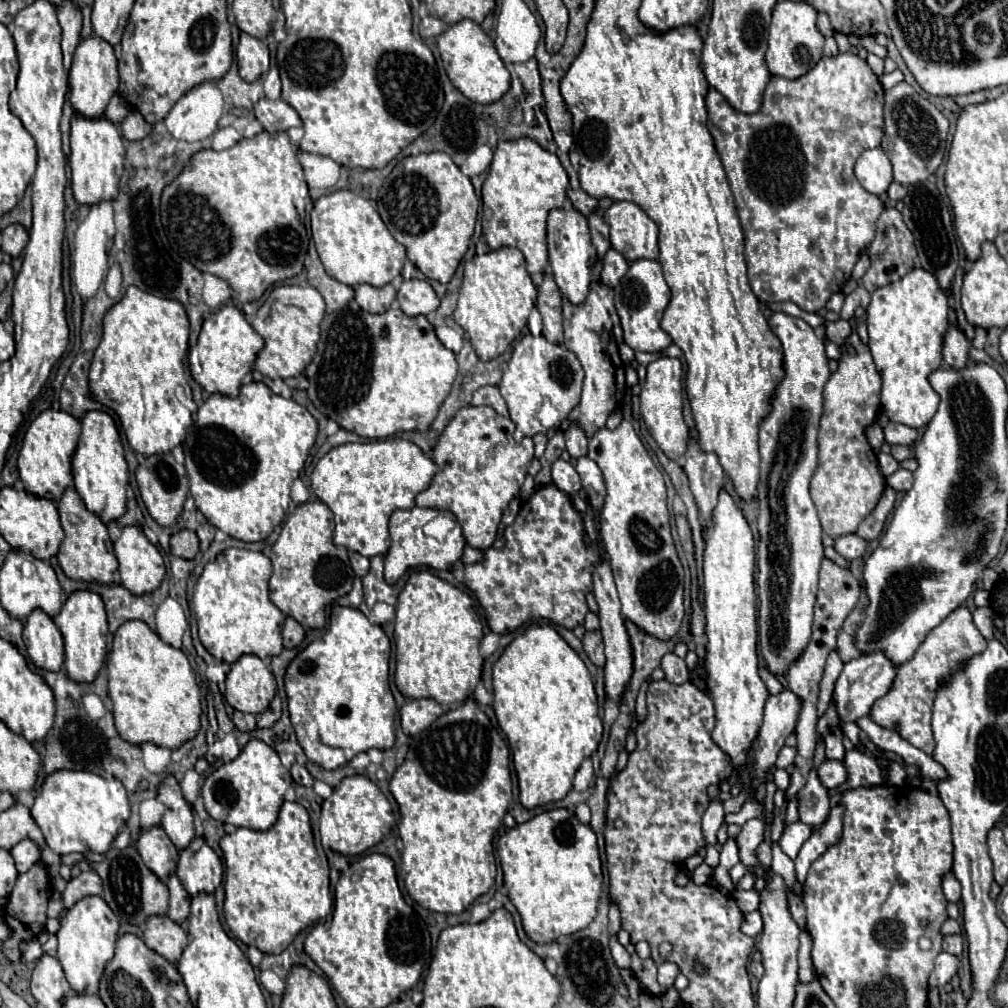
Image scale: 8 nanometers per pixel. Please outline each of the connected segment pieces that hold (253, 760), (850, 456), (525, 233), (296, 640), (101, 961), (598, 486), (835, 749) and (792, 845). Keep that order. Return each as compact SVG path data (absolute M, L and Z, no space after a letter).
M252 738L236 760L220 766L206 778L202 798L206 812L212 814L214 820L252 830L268 830L276 822L284 794L290 786L292 776L282 766L276 750L266 742Z
M852 334L846 344L852 344L856 354L842 354L838 370L824 388L824 414L818 432L818 470L810 482L810 496L816 504L822 530L832 538L854 534L858 524L876 508L886 488L876 454L864 436L864 428L876 422L880 410L882 378L876 372L868 346L864 346L856 334Z
M530 138L518 142L500 142L482 186L482 232L492 250L502 246L518 248L526 258L530 274L544 272L548 266L546 250L546 218L554 208L564 206L568 190L568 174L560 160L540 148Z
M288 616L286 624L282 628L282 638L284 638L286 648L296 648L304 640L304 628L294 618Z
M100 896L82 898L72 910L68 910L62 920L62 928L58 936L58 962L66 974L68 984L76 994L98 994L98 982L106 968L106 964L114 956L116 938L118 938L118 918L114 912L102 902Z
M588 456L578 458L576 470L578 470L580 478L582 478L582 488L588 492L590 502L596 508L596 526L598 526L598 510L602 508L602 502L604 502L604 496L606 496L602 472L600 472L598 464L594 460L590 460Z
M836 728L834 734L826 736L826 758L828 760L842 760L844 758L844 746L842 746L840 738L842 738L840 728Z
M800 820L798 822L792 822L792 824L786 824L784 830L782 830L782 836L778 840L782 852L794 860L798 856L798 850L802 848L802 844L812 836L814 828L810 824L802 824Z

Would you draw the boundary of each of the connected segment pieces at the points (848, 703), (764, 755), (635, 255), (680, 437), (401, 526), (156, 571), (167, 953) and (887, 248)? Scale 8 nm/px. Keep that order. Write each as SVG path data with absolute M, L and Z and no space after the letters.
M880 650L872 652L872 654L864 654L856 660L850 660L848 664L844 664L844 670L842 670L840 678L836 680L836 688L834 688L834 702L838 706L840 718L846 722L856 722L862 716L868 716L872 704L890 690L894 678L896 678L896 666Z
M786 686L780 694L776 696L768 696L766 700L766 708L764 708L764 722L760 726L758 738L756 738L756 750L754 750L754 766L752 766L752 778L748 788L740 790L738 796L730 798L728 802L724 802L724 810L726 812L738 812L742 808L742 804L750 798L750 792L756 789L760 784L765 782L765 779L776 763L776 756L786 740L786 736L790 736L794 732L794 718L798 718L798 698L794 698L794 694L790 694L790 688Z
M614 202L604 214L604 222L610 228L610 244L616 252L620 252L628 262L648 258L658 260L658 226L646 216L642 208L634 202Z
M658 358L648 364L648 376L639 394L640 412L646 428L656 440L658 448L670 458L676 460L686 452L688 426L682 418L682 364L678 358Z
M414 506L410 510L396 510L392 516L390 516L390 524L388 524L388 530L390 530L390 550L386 554L386 560L384 560L384 578L388 584L396 584L398 578L414 568L414 566L428 566L428 568L434 568L434 570L448 570L454 562L458 562L462 558L462 550L466 546L464 542L464 536L462 534L460 526L456 524L455 518L451 517L454 520L454 528L446 534L444 542L438 542L430 536L426 536L422 532L424 524L428 524L430 520L434 520L436 516L440 514L447 514L440 512L440 510L434 510L434 508L420 508L420 506Z
M126 526L118 542L114 542L114 554L120 564L120 582L136 596L154 592L164 574L162 554L138 526Z
M168 916L162 918L148 918L144 924L144 942L150 950L166 958L168 962L176 964L188 946L186 932L172 922Z
M886 208L880 214L878 228L876 228L876 238L870 244L868 254L870 254L872 264L870 264L868 272L864 274L864 278L862 278L862 282L864 282L864 286L866 286L868 292L874 292L876 288L882 288L886 284L892 284L892 282L900 280L902 276L906 276L914 268L914 264L916 264L914 236L906 228L906 224L902 220L902 214L896 208Z

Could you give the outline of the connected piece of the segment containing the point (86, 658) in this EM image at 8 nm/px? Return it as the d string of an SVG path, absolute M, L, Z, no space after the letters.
M88 590L74 592L64 602L60 614L54 618L54 624L58 626L64 638L64 650L66 650L64 668L70 680L78 684L94 682L106 660L106 634L108 634L106 610L102 610L102 600L98 598L98 594L88 592Z

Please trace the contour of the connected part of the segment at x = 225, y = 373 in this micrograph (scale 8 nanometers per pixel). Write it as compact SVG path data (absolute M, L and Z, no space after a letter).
M226 304L204 320L196 346L190 348L188 359L191 375L207 394L218 393L234 398L238 396L242 378L250 372L262 346L262 336L246 322L244 314L236 306Z

